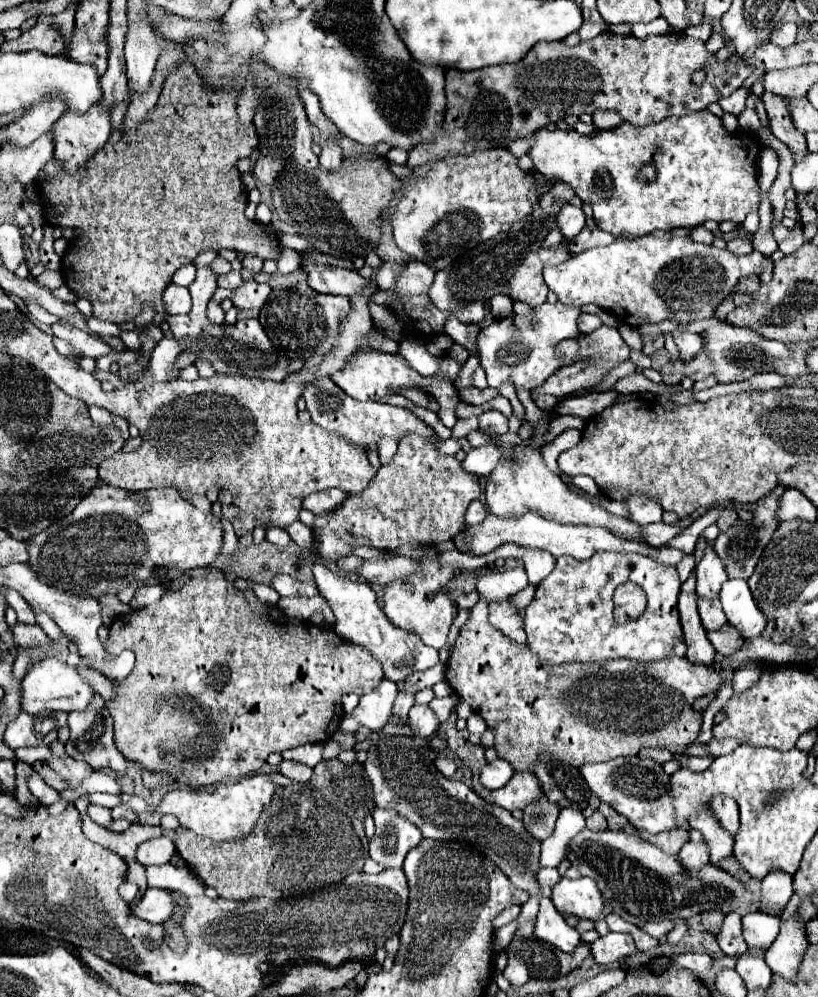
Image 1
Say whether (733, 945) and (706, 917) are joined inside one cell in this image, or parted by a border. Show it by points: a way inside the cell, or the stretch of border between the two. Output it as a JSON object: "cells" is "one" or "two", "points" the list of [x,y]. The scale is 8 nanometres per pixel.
{"cells":"two","points":[[717,936],[718,933],[720,933],[721,931],[721,926],[723,925],[723,920],[725,919],[726,913]]}

